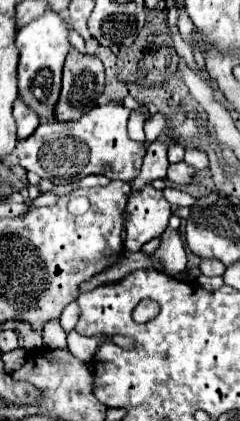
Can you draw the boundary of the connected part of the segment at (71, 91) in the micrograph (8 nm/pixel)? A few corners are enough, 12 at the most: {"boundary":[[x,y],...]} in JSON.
{"boundary":[[76,47],[64,63],[58,121],[88,113],[104,89],[104,65]]}

